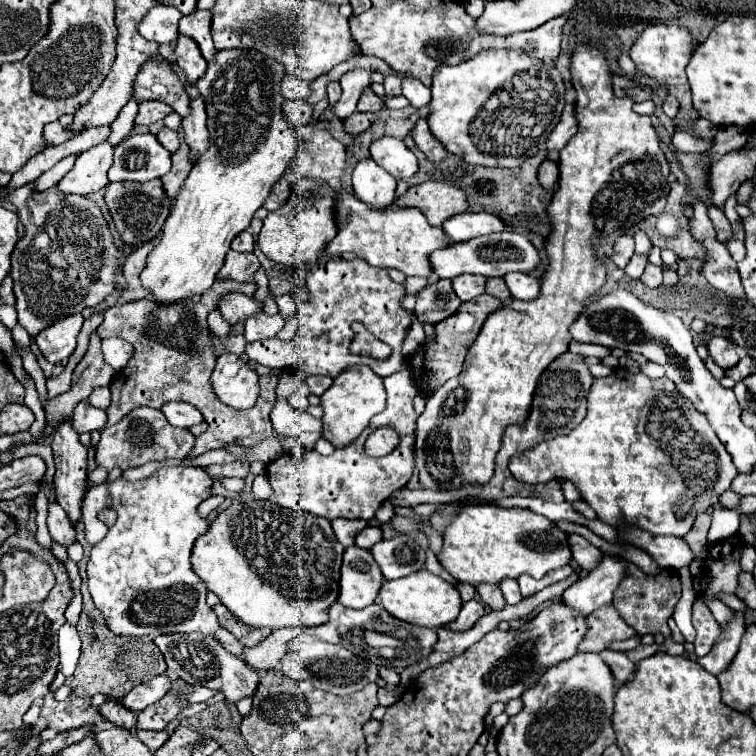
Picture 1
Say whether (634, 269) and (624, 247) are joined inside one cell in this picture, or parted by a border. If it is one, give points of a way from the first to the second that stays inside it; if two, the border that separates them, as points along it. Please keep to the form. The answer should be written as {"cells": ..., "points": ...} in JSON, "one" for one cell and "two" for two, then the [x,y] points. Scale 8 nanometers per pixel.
{"cells":"two","points":[[624,270],[626,268],[626,265],[628,265],[628,263],[630,262],[630,259],[634,256],[635,252]]}

